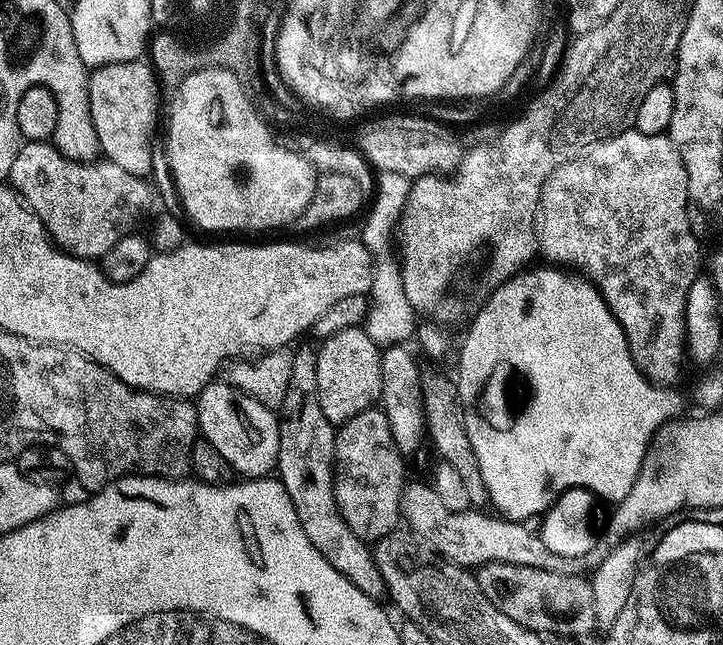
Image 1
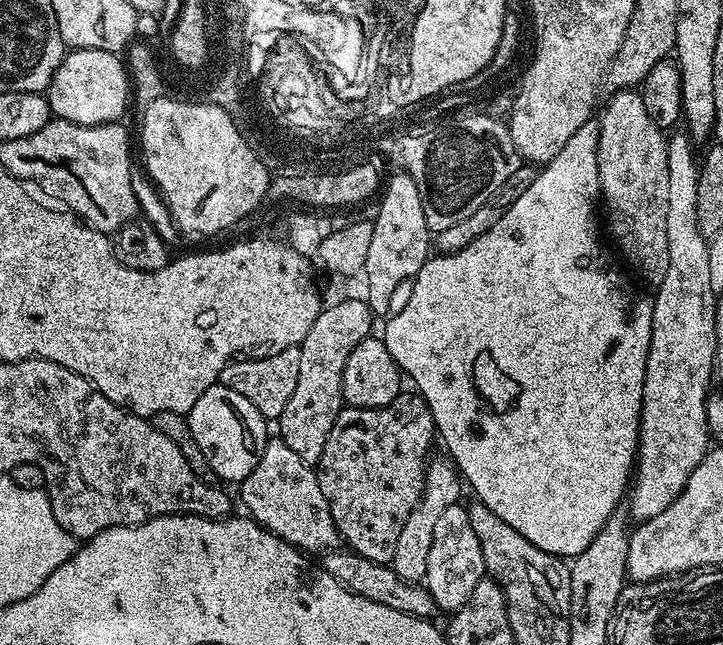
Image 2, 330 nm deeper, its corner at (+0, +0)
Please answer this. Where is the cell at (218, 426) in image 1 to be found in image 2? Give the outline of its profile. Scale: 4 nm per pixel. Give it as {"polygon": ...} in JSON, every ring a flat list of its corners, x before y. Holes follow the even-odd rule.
{"polygon":[[214,383,186,415,190,434,194,434,194,442,198,442,202,454,206,454,206,462,210,462,210,470,214,470,217,481,242,481,254,466,258,466,258,458,262,458,262,450,270,439,270,424,246,398,242,398,242,394,238,394,238,390]]}

